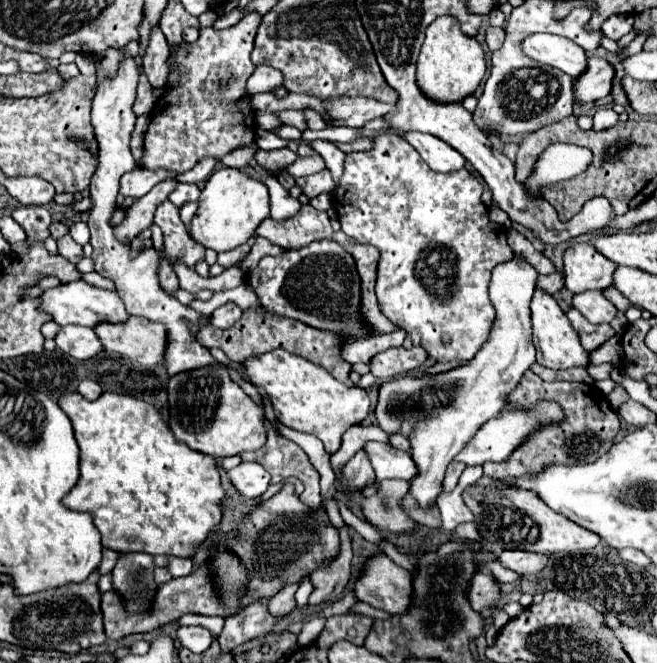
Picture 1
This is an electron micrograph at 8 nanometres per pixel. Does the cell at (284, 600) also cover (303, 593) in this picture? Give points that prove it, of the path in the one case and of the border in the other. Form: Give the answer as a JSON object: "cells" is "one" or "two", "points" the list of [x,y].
{"cells":"two","points":[[297,610],[295,595],[298,591],[299,583]]}

